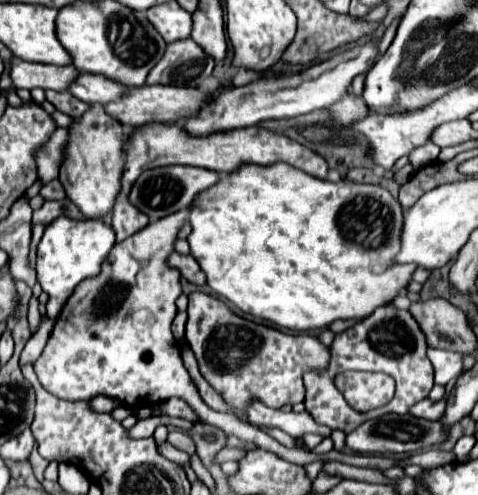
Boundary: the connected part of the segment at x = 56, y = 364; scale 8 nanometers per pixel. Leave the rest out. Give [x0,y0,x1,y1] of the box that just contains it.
[33,208,399,470]

